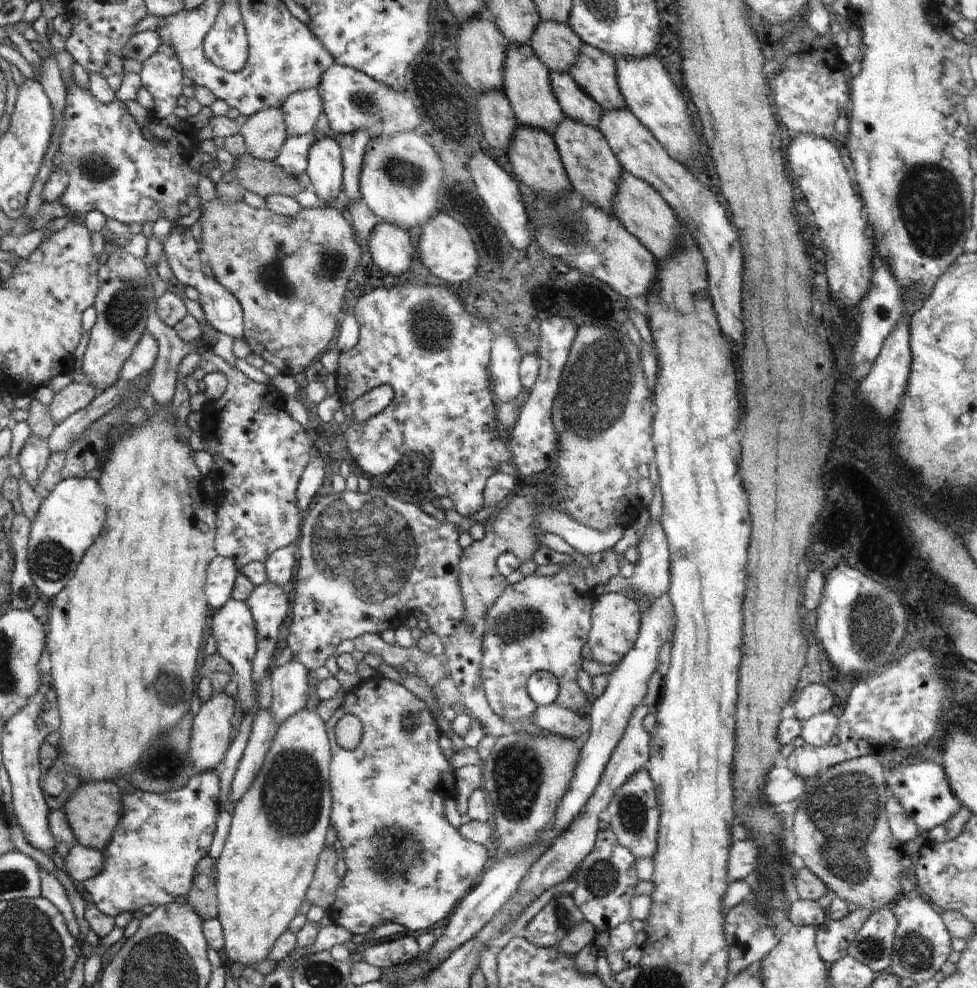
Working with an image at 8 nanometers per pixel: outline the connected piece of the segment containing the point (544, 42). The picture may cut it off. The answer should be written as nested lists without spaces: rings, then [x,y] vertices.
[[[542,20],[532,36],[530,47],[549,72],[568,73],[581,51],[582,40],[566,24]]]

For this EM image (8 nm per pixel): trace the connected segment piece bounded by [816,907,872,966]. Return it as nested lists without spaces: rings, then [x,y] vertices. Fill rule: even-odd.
[[[858,907],[843,919],[837,921],[826,919],[817,927],[816,946],[819,955],[828,966],[847,955],[850,943],[871,914],[870,909]]]

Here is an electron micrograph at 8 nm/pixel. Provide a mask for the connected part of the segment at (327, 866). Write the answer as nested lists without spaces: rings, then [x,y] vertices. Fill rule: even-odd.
[[[325,845],[305,897],[312,906],[319,906],[325,913],[328,913],[329,908],[336,902],[336,890],[340,885],[340,879],[336,874],[338,860],[337,850]]]

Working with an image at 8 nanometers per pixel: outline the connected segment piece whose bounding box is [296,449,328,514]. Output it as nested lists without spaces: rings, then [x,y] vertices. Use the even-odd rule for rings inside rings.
[[[314,449],[312,460],[308,462],[296,490],[296,506],[302,514],[311,506],[312,498],[318,494],[318,490],[324,484],[324,477],[327,476],[328,470],[325,469],[324,462],[318,454],[319,452]]]

